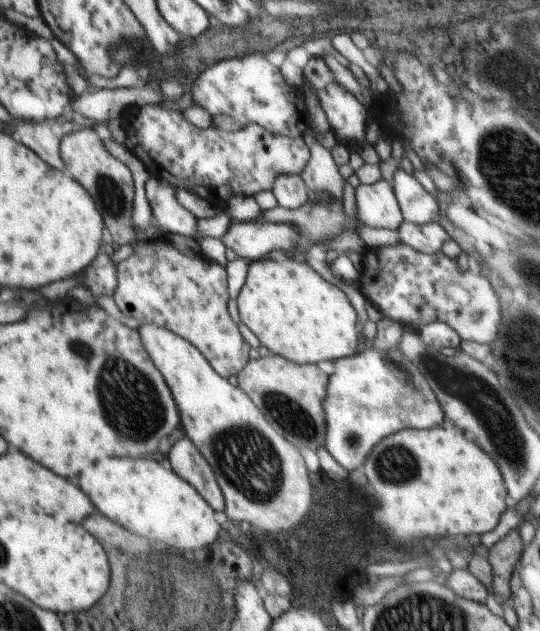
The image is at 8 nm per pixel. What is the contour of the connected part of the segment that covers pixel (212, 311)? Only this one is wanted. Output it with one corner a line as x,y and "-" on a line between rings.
164,237
140,242
132,256
117,265
118,284
111,298
126,317
166,328
188,340
223,378
237,377
251,360
251,347
228,312
228,282
223,262
210,264
197,253
186,255
171,246

